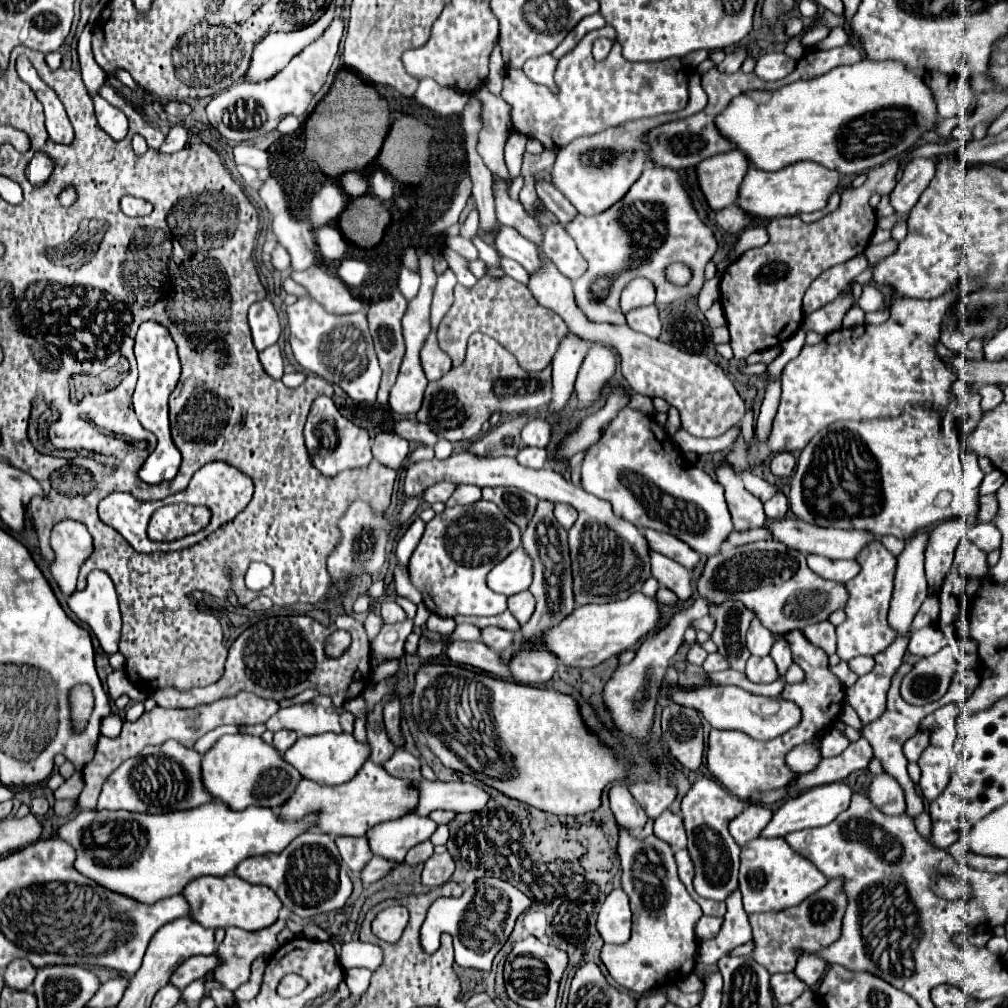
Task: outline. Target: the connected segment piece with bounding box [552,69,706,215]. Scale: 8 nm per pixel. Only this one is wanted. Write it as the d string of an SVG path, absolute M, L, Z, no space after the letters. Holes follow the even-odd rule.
M696 69L690 71L688 93L690 93L690 99L682 111L664 113L660 117L642 117L636 121L626 121L624 125L616 125L616 127L600 131L596 135L578 137L576 141L568 143L564 149L558 149L558 157L552 167L552 185L558 191L562 191L562 195L566 199L570 199L570 203L578 209L578 213L584 213L584 215L602 213L604 209L614 205L618 199L624 197L624 193L640 177L642 167L648 161L648 145L646 145L644 133L656 125L662 125L662 123L674 121L674 119L684 119L704 109L706 93L700 85L700 73ZM604 153L610 155L612 159L606 161L602 157Z

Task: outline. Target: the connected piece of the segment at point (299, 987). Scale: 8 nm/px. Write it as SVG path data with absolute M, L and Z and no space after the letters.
M286 975L280 985L278 985L278 995L280 997L292 997L301 993L306 987L306 980L299 975Z

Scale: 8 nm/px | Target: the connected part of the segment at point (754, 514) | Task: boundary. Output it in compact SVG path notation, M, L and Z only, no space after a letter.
M726 463L716 467L716 479L726 489L726 501L728 509L732 513L734 527L738 531L762 527L766 523L766 515L762 511L762 501L758 497L752 497L748 489L744 489L744 483L740 475Z

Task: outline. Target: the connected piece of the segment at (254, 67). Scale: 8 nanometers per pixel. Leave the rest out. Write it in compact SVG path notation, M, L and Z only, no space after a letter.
M334 5L326 9L326 13L312 25L302 27L292 33L270 33L266 35L252 53L250 67L244 75L246 83L260 83L272 77L278 71L278 63L288 63L290 57L300 53L304 45L310 45L334 19Z

